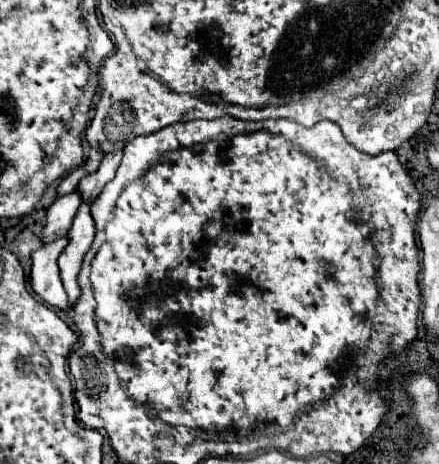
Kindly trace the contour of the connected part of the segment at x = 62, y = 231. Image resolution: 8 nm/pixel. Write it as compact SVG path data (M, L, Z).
M74 189L72 193L66 193L58 197L50 207L48 207L48 221L42 233L42 243L50 243L52 239L58 239L60 235L66 235L70 231L72 219L82 203L80 191Z

